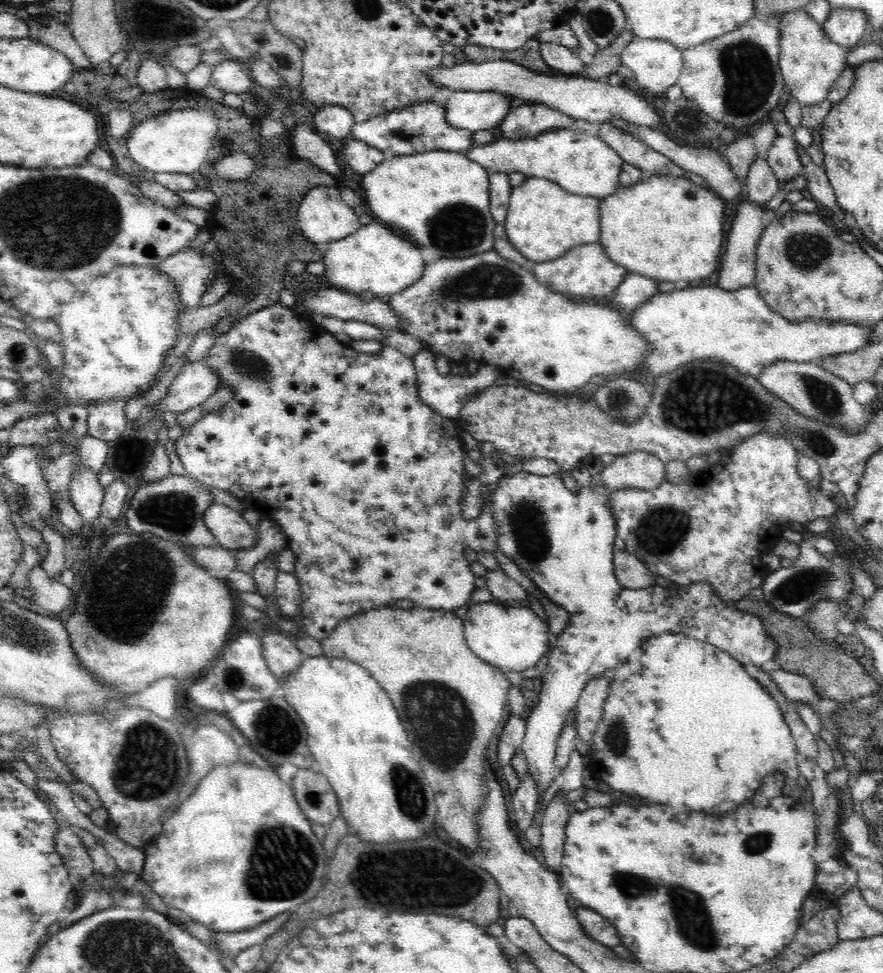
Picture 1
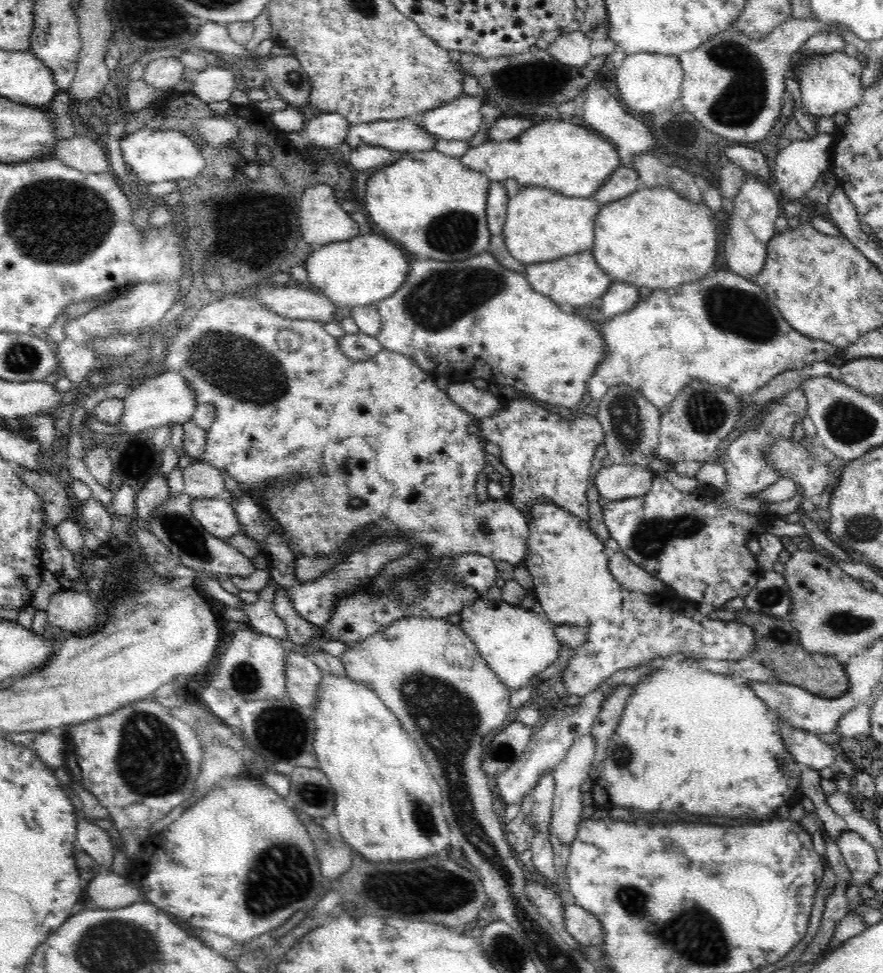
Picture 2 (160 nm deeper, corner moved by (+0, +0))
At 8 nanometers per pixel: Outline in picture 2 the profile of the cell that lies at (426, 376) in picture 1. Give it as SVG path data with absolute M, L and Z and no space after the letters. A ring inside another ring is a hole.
M472 382L450 383L446 394L464 411L479 419L494 416L501 404L501 398L498 395L482 391Z

